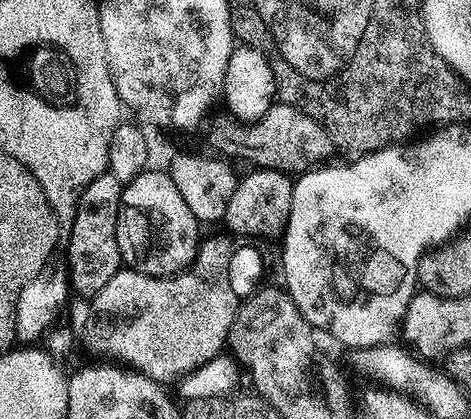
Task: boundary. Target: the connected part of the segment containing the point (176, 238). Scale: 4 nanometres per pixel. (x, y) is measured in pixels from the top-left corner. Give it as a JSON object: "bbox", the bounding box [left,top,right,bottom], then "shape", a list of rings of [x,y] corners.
{"bbox":[117,167,201,277],"shape":[[[150,167],[122,188],[117,238],[122,262],[128,268],[152,277],[174,277],[197,258],[201,229],[168,172]]]}

